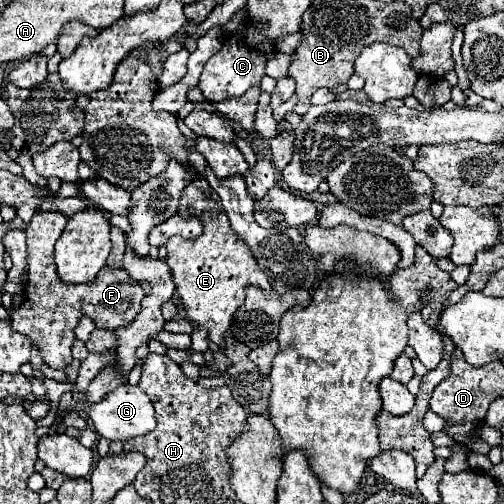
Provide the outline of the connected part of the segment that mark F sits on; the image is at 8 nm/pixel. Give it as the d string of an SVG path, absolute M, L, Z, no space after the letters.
M56 211L38 213L32 217L26 239L28 239L28 281L24 287L26 303L10 315L12 329L26 335L42 355L42 361L52 369L64 369L73 360L71 347L76 339L74 327L79 318L88 315L96 327L116 329L134 321L136 313L140 311L140 301L144 297L144 289L140 283L132 281L124 269L104 267L100 269L98 277L86 285L72 285L62 283L56 275L54 265L54 243L60 239L66 217Z

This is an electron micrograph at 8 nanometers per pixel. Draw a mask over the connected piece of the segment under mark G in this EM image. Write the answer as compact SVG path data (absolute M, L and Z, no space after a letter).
M130 383L120 385L112 393L108 393L100 403L90 407L90 419L94 423L94 429L100 437L108 441L128 441L138 435L148 435L156 427L154 419L154 407L146 393L142 393L140 387L132 387Z

